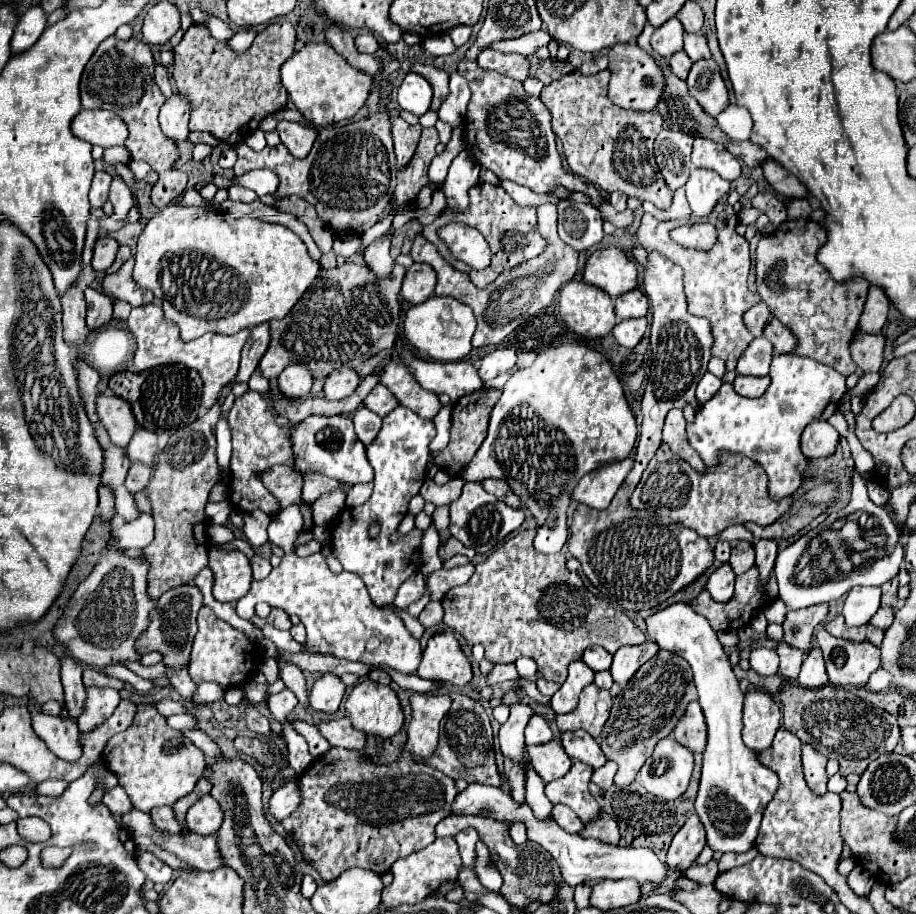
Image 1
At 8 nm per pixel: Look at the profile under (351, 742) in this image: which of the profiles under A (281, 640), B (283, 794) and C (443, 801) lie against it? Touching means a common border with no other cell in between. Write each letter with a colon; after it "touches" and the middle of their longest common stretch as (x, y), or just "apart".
A: apart
B: apart
C: touches (348, 748)

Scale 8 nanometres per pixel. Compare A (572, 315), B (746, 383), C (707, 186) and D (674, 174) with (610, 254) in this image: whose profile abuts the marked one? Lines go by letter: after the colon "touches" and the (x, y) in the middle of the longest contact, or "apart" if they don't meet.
A: touches (598, 287)
B: apart
C: apart
D: apart

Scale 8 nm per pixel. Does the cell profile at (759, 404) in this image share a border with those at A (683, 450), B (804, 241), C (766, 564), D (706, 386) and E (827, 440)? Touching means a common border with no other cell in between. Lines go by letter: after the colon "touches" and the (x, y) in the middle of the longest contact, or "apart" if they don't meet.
A: touches (693, 448)
B: touches (821, 363)
C: apart
D: touches (713, 396)
E: touches (802, 433)

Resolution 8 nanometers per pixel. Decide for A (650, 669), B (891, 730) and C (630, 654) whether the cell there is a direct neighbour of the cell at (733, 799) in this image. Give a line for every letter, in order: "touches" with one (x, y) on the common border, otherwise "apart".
A: touches (670, 651)
B: touches (734, 673)
C: touches (655, 641)

